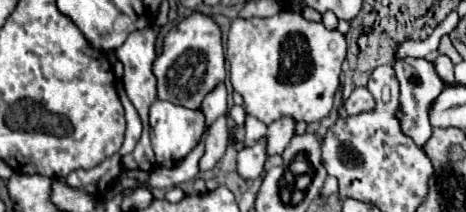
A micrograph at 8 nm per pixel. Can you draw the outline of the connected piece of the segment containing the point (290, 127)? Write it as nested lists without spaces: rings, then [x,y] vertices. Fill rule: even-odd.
[[[280,118],[276,122],[272,122],[268,126],[268,134],[266,134],[266,154],[274,156],[274,154],[282,154],[288,146],[288,142],[294,136],[294,120],[290,118]]]

